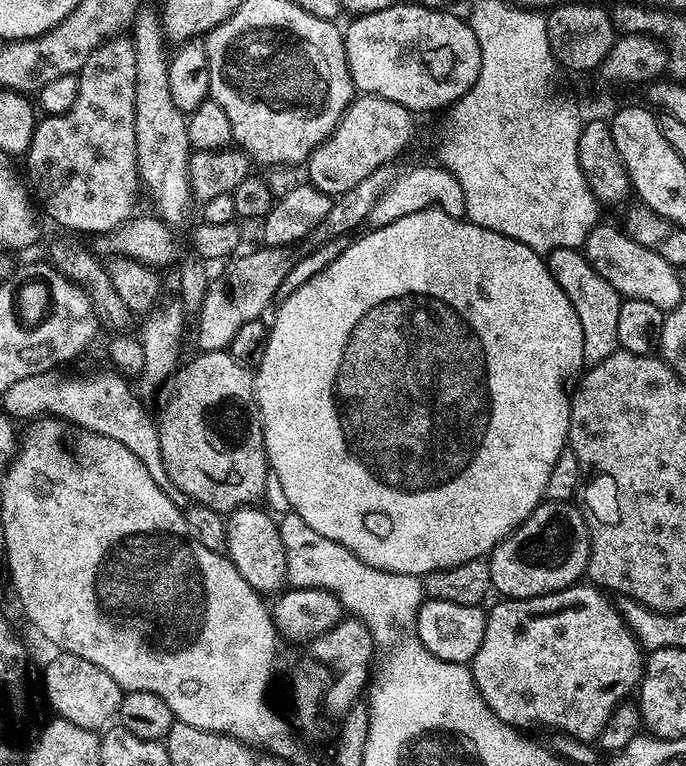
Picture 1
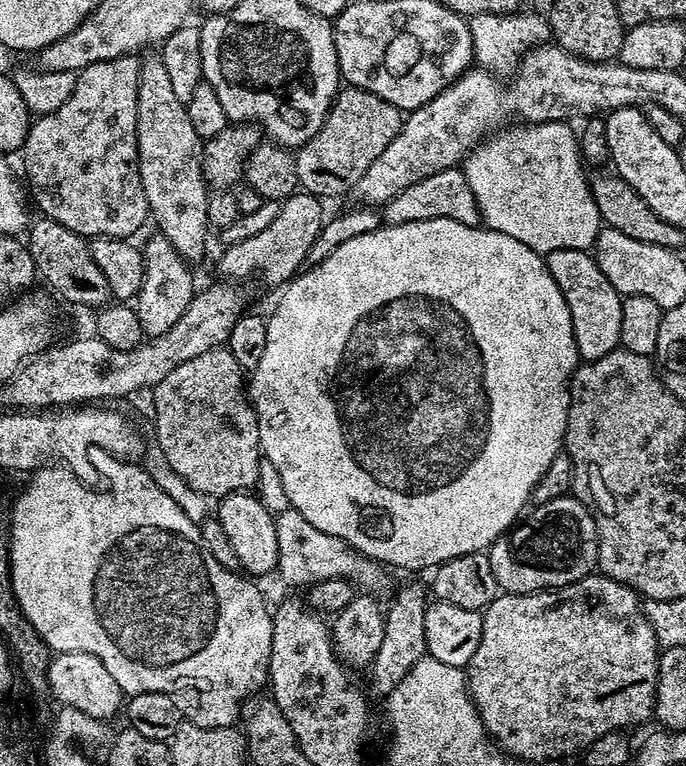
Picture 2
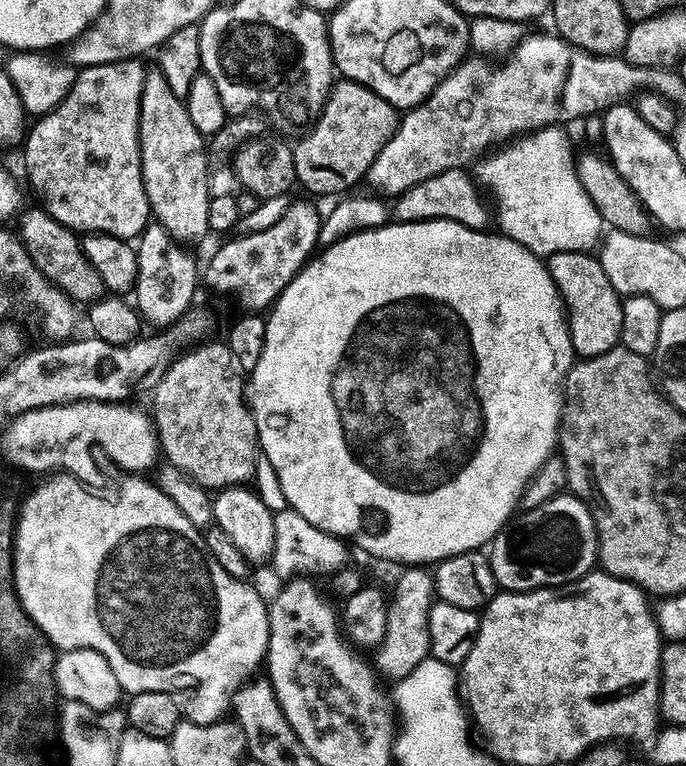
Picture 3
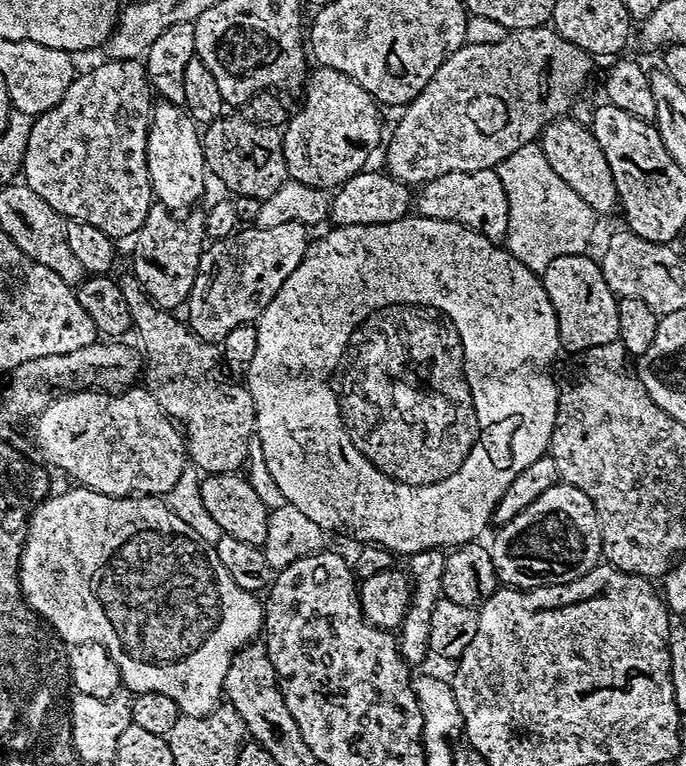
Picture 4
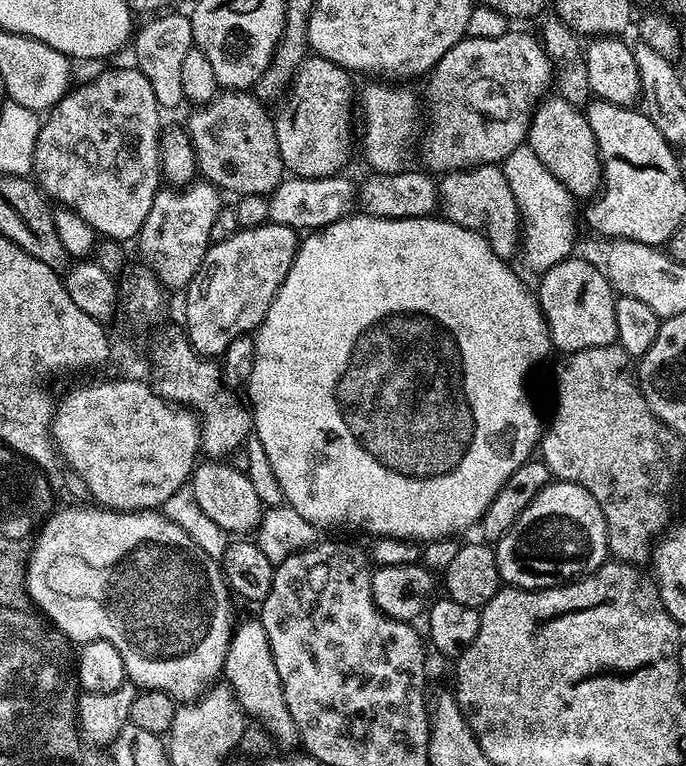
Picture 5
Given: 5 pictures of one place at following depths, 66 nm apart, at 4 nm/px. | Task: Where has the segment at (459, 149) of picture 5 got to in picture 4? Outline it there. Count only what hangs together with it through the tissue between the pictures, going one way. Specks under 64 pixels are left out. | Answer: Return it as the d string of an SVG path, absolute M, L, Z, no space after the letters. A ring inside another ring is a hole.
M547 25L511 30L506 38L499 40L498 43L469 44L466 42L444 60L442 66L435 72L434 78L401 111L404 113L401 114L400 121L397 122L396 129L392 132L392 137L390 137L390 132L386 140L388 153L385 154L384 160L388 163L386 165L388 175L398 178L402 183L409 186L419 186L430 183L434 178L442 178L442 174L473 172L487 168L495 169L497 164L502 163L506 158L510 158L510 154L514 154L514 150L522 150L522 146L533 143L549 123L560 117L565 117L569 113L576 98L585 91L583 90L584 83L587 82L588 75L592 72L592 64L594 64L593 57L589 56L587 52L583 52L578 46L574 46L573 43L566 42L555 32L554 28Z

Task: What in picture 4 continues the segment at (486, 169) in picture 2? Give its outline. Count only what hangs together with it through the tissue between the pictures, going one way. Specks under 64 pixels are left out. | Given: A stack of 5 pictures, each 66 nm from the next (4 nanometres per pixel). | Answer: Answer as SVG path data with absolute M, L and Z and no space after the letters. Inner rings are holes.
M533 142L522 146L522 150L514 150L514 154L497 164L494 170L502 182L502 190L506 190L510 206L506 247L511 256L522 262L522 266L542 274L554 258L589 251L588 243L596 232L598 217L554 172L539 143Z

